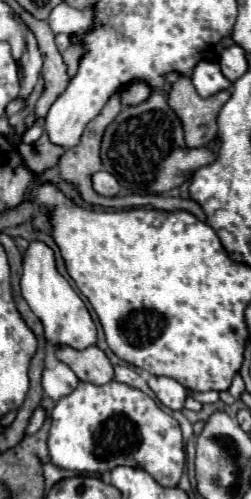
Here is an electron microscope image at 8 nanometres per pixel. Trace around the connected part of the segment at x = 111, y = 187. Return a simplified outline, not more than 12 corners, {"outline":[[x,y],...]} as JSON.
{"outline":[[108,171],[94,173],[94,191],[116,197],[120,191],[116,177]]}

